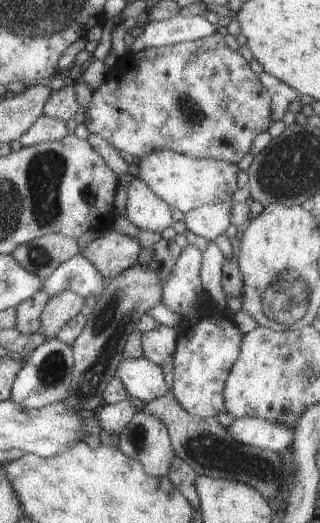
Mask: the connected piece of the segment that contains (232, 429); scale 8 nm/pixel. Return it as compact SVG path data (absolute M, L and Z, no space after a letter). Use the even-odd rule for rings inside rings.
M242 416L232 421L226 429L240 445L273 452L281 453L289 449L293 442L293 429L290 426L262 418Z

